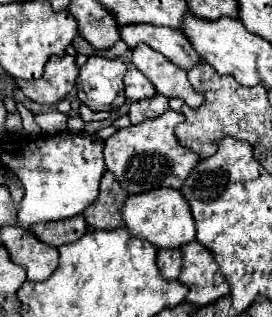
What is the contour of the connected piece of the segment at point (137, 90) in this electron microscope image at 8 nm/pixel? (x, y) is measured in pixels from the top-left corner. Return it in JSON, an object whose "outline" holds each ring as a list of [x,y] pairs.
{"outline":[[[128,70],[124,76],[124,84],[126,84],[126,98],[130,100],[146,100],[156,96],[156,88],[140,70]]]}

